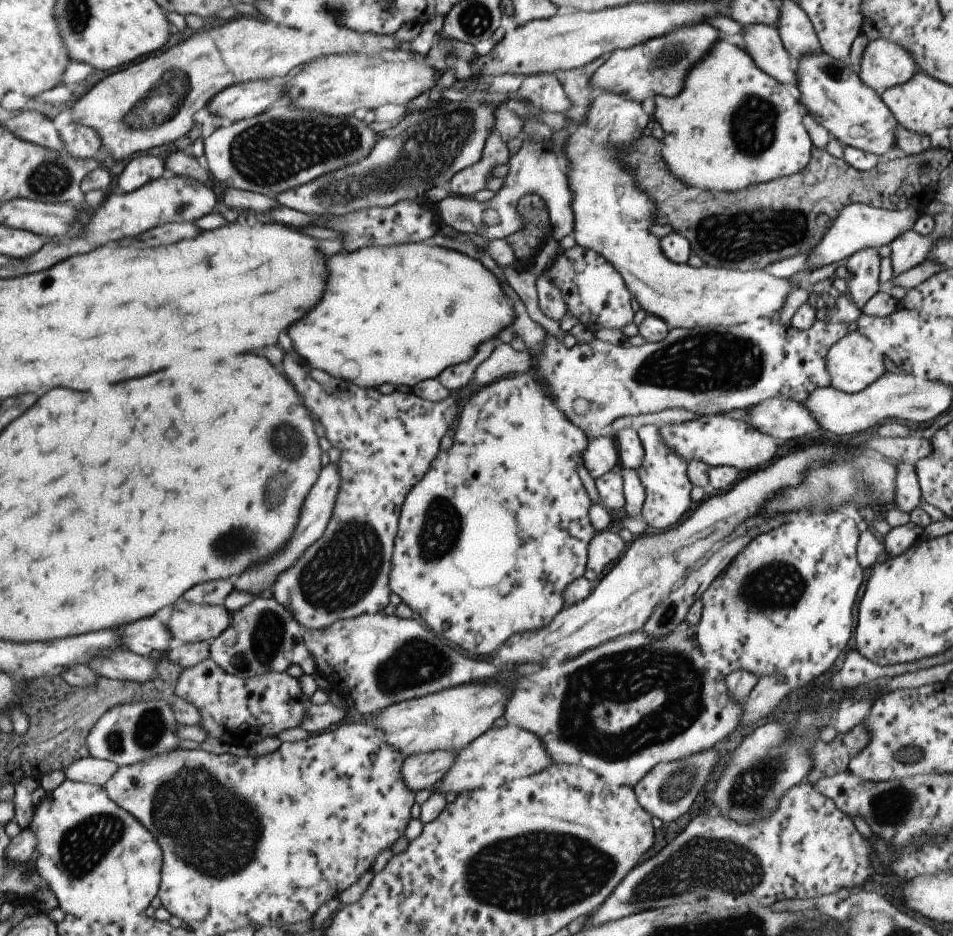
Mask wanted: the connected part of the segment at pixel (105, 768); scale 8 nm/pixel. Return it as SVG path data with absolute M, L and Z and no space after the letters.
M86 757L77 760L77 762L73 762L64 773L66 780L103 786L115 773L117 768L118 767L111 762Z

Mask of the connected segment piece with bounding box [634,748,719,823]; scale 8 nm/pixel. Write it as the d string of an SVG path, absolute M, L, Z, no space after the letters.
M709 748L709 750L703 750L703 752L691 754L684 760L675 760L675 762L665 762L653 766L634 786L637 804L641 806L642 810L645 810L646 814L659 819L663 823L676 820L689 810L697 793L711 776L718 760L717 750Z

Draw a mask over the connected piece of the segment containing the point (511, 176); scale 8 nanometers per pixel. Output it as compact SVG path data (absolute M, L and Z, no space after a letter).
M521 129L516 136L521 140L521 148L513 156L509 156L507 163L509 172L503 178L503 194L499 194L499 198L493 198L493 212L509 214L523 194L537 194L545 202L548 210L552 238L561 242L565 236L572 235L573 230L571 190L569 190L565 174L561 172L563 165L557 160L555 154L545 154L541 144L531 142L531 140L523 140L523 136L525 136L525 132Z

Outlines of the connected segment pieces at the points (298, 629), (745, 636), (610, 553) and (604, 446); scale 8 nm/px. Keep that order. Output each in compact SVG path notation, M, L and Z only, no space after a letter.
M271 596L255 597L235 611L229 626L209 641L208 658L226 673L246 679L264 672L282 673L291 664L299 665L305 675L312 676L316 666L303 644L303 628L293 615Z
M804 512L800 515L792 513L786 522L779 524L777 528L771 528L768 532L757 534L753 540L749 540L749 544L745 548L741 548L741 552L729 562L729 565L721 574L711 582L711 585L703 592L699 598L701 600L701 615L699 623L695 628L695 636L697 648L701 652L701 656L709 662L709 666L717 670L717 674L724 679L731 674L733 670L745 670L757 678L761 676L771 676L771 674L779 674L787 686L787 693L790 694L795 690L805 688L807 684L815 682L822 674L827 676L833 671L833 664L839 654L843 654L849 638L851 638L851 608L853 602L863 582L863 570L859 566L856 558L856 545L860 533L857 531L856 524L851 518L848 518L840 512L831 512L831 514L808 513Z
M603 530L596 533L587 546L587 560L583 577L588 582L599 578L603 567L611 560L618 560L626 545L619 534Z
M604 433L602 436L589 439L587 446L583 448L582 459L583 466L593 482L603 474L616 470L618 453L614 436Z

